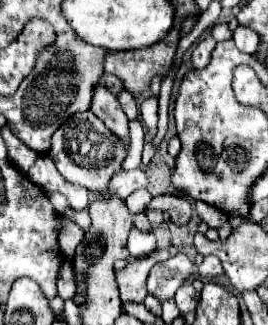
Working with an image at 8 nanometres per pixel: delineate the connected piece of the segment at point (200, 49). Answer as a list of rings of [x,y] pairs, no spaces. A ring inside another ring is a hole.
[[[213,36],[203,38],[203,40],[193,48],[193,52],[191,52],[191,66],[193,66],[193,68],[203,68],[203,66],[209,62],[209,58],[211,58],[211,50],[213,50],[213,48],[215,48]]]

